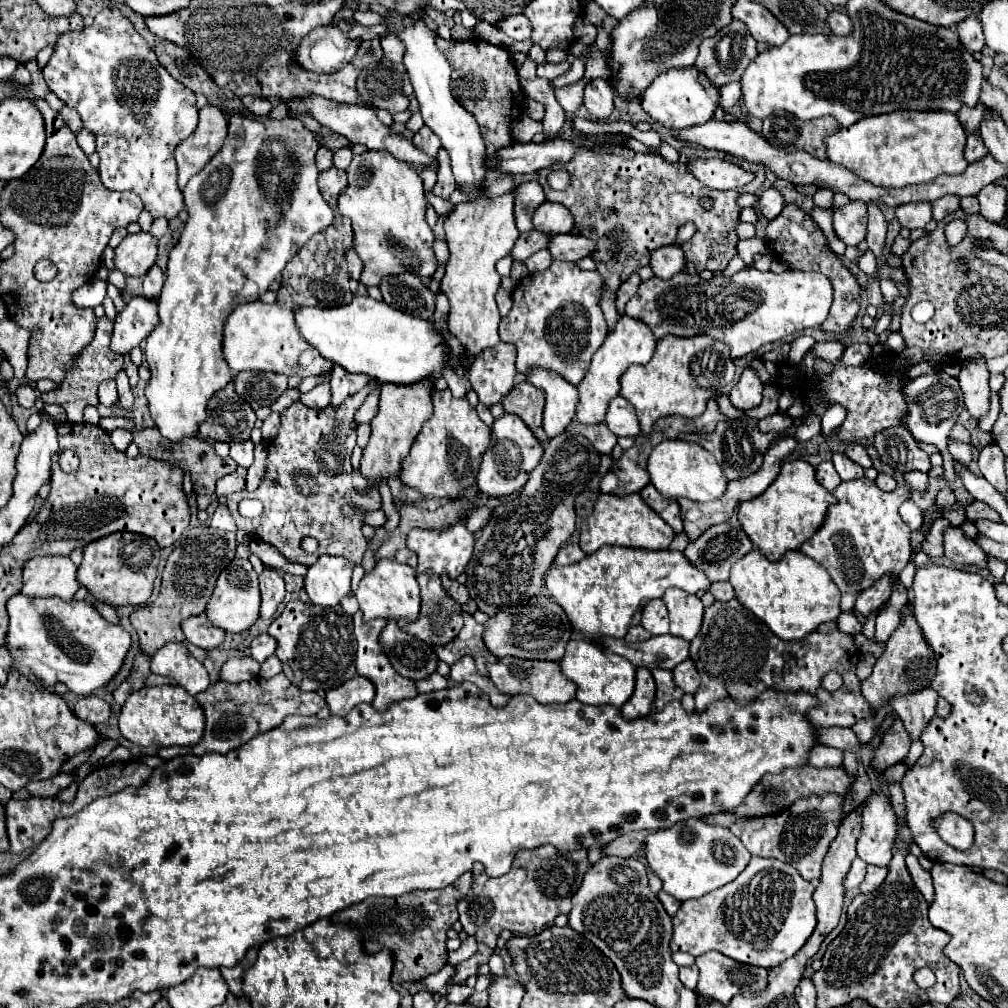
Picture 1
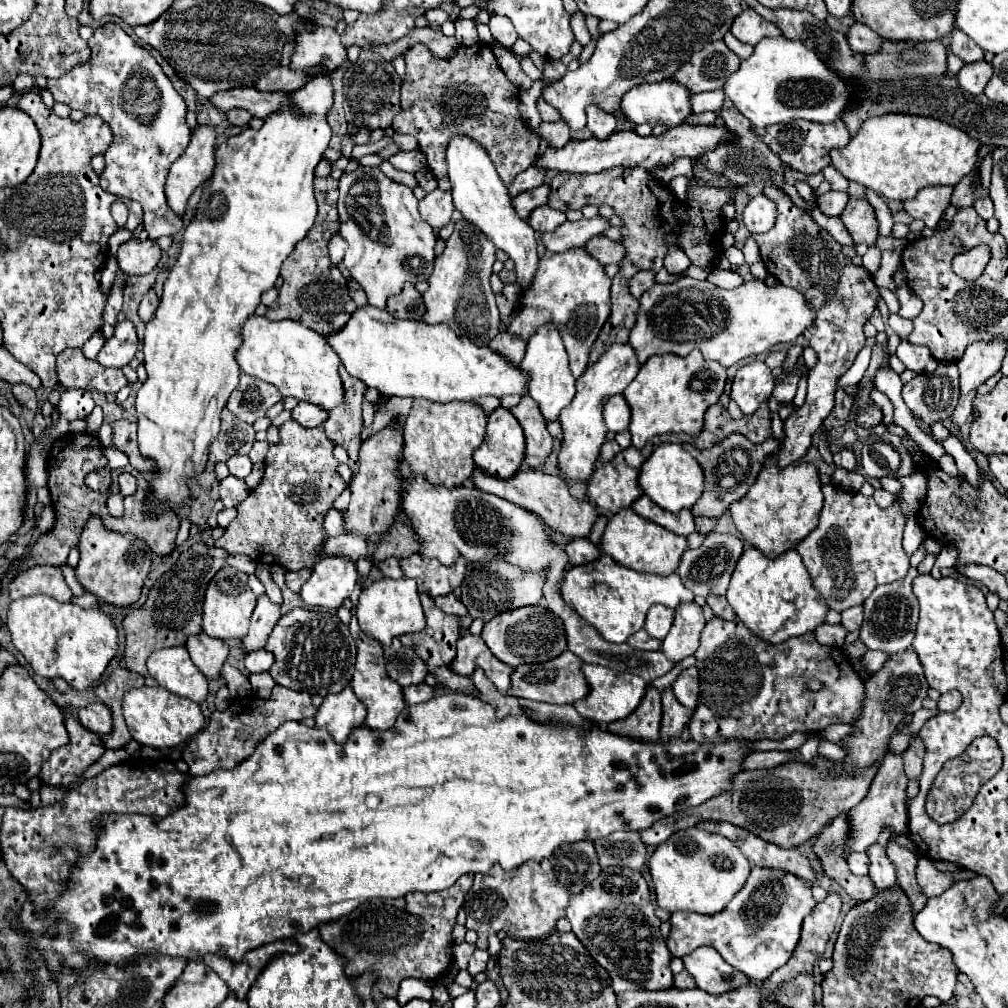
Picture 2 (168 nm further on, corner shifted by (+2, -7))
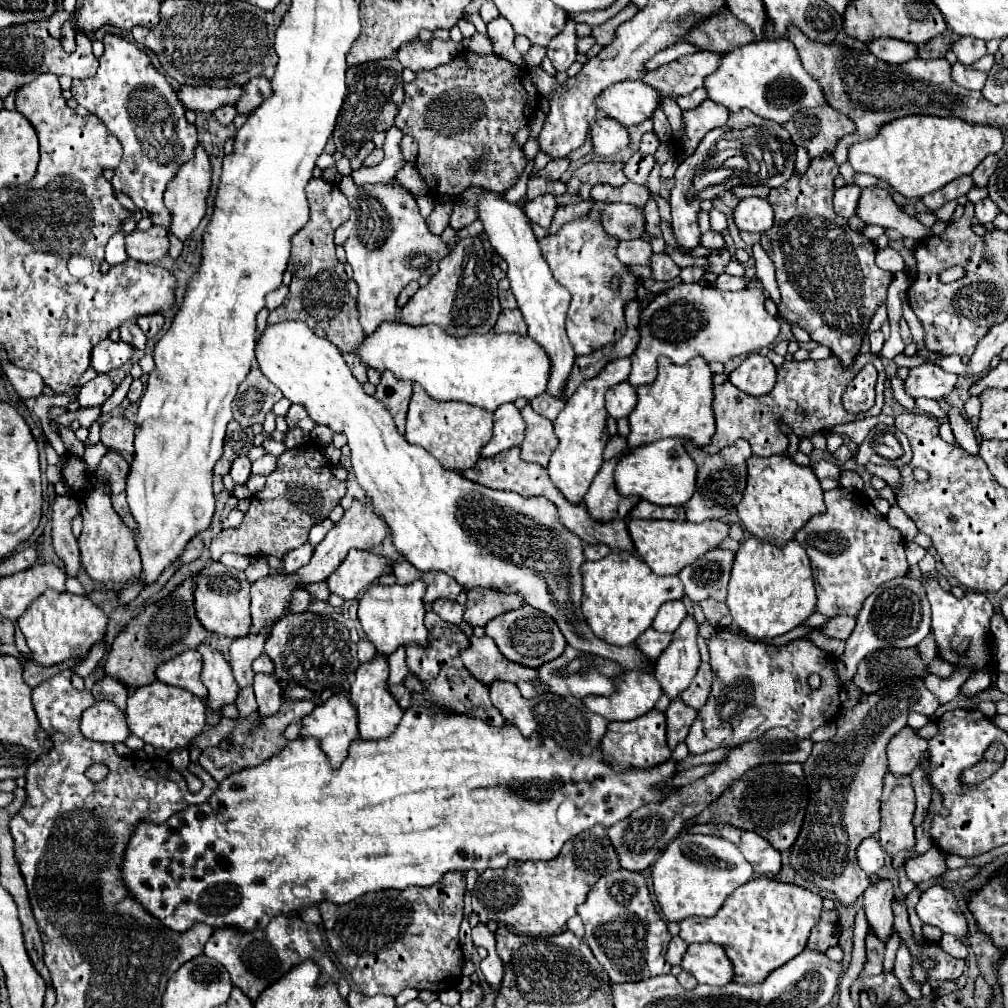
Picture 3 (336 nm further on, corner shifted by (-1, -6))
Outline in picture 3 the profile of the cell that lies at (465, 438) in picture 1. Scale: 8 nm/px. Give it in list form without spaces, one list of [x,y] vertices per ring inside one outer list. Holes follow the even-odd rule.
[[[414,385],[408,419],[406,419],[406,439],[412,445],[424,447],[446,469],[460,471],[476,467],[476,461],[480,459],[480,449],[492,439],[492,423],[494,419],[490,411],[460,401],[440,403],[428,397],[428,393],[424,393],[420,385]]]

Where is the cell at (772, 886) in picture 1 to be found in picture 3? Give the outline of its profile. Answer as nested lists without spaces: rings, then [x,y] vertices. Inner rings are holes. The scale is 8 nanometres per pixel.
[[[760,877],[740,885],[740,889],[728,897],[716,917],[692,917],[682,921],[680,937],[686,943],[710,941],[722,945],[734,965],[732,983],[756,985],[806,947],[812,927],[816,927],[820,921],[820,913],[820,895],[798,885]]]

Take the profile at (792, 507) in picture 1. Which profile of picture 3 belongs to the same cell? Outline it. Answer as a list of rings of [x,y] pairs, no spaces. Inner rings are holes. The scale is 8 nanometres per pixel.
[[[772,455],[772,457],[748,457],[746,461],[748,467],[748,485],[744,489],[744,499],[740,501],[740,505],[736,507],[740,523],[744,529],[748,529],[752,535],[756,535],[758,539],[764,541],[774,541],[776,545],[784,545],[790,539],[794,539],[794,533],[806,525],[806,521],[816,515],[816,513],[824,513],[826,505],[822,501],[822,487],[818,477],[814,475],[814,471],[810,467],[802,467],[798,463],[792,461],[792,457],[788,455]]]

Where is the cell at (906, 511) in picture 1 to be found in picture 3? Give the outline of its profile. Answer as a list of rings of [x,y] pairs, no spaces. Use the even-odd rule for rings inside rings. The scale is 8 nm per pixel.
[[[914,541],[906,543],[906,555],[908,555],[908,563],[910,565],[918,565],[920,559],[926,555],[926,549],[922,549],[920,545],[916,545]]]

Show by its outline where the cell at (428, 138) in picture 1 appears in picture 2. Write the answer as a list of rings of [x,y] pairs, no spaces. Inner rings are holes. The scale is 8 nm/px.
[[[411,150],[411,152],[399,152],[395,156],[391,156],[391,162],[397,170],[403,170],[403,172],[417,172],[417,170],[423,170],[427,166],[425,162],[425,154],[421,150]]]

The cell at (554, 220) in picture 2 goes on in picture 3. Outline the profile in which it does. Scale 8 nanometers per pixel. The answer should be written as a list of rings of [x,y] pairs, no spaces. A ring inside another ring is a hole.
[[[542,195],[542,197],[536,197],[532,201],[528,201],[526,205],[526,215],[530,217],[530,221],[538,223],[540,227],[550,227],[552,223],[552,217],[558,209],[558,203],[556,203],[556,197],[554,195]]]

